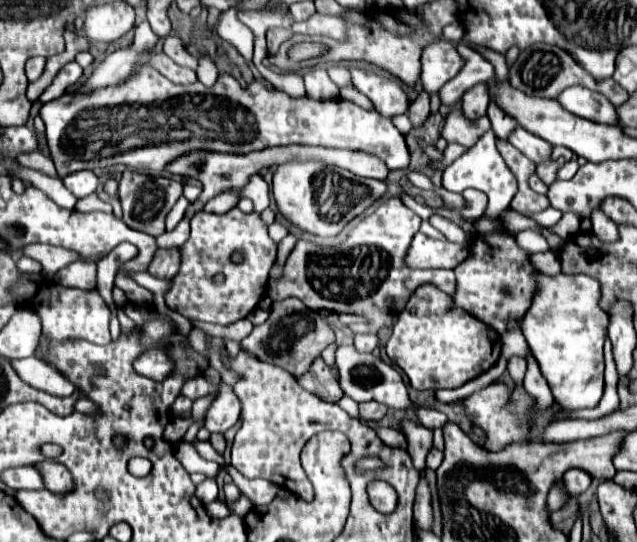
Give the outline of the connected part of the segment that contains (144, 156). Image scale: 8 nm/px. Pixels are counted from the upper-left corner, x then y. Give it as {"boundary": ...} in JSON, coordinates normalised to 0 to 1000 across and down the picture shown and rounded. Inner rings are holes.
{"boundary":[[[221,122],[212,137],[184,159],[155,162],[137,173],[99,173],[96,181],[68,192],[64,218],[74,232],[74,266],[89,310],[89,325],[102,328],[121,314],[155,314],[177,303],[196,303],[209,314],[256,317],[278,288],[300,277],[334,280],[397,280],[422,269],[451,266],[491,266],[516,273],[573,277],[604,295],[611,314],[636,314],[642,306],[642,273],[636,251],[617,232],[617,225],[589,203],[570,203],[545,185],[491,185],[485,177],[457,181],[441,166],[419,166],[410,151],[397,151],[378,162],[363,137],[344,137],[338,159],[325,162],[316,151],[281,159],[253,140],[243,125]]]}

